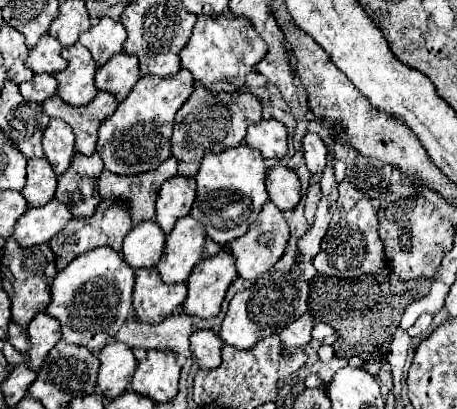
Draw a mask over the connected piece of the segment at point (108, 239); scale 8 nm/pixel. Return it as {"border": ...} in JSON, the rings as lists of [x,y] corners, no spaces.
{"border":[[[103,199],[93,217],[71,219],[67,223],[67,227],[49,241],[51,249],[57,255],[57,271],[65,269],[75,257],[79,257],[95,247],[107,245],[107,247],[113,247],[115,251],[121,251],[121,243],[123,243],[125,235],[131,231],[131,227],[133,227],[133,221],[131,221],[131,215],[129,215],[129,209],[125,207],[125,203],[121,203],[121,199]]]}

